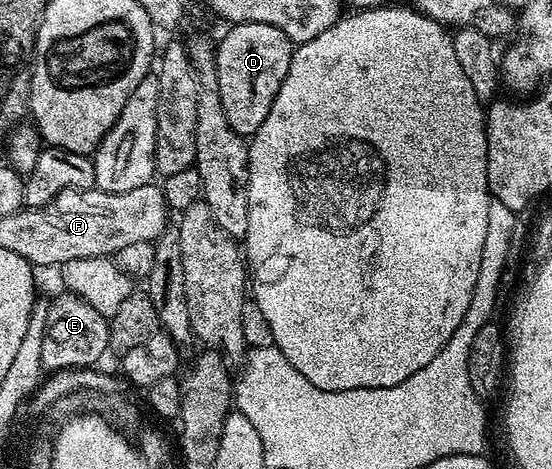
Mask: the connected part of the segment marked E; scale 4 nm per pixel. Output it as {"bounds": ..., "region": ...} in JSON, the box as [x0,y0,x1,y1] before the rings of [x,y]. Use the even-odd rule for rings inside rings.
{"bounds":[40,293,110,373],"region":[[[62,293],[59,299],[49,300],[48,323],[44,333],[44,349],[40,349],[42,369],[46,373],[70,373],[75,368],[93,368],[102,354],[110,351],[110,320],[105,315],[96,313],[88,301],[78,295]]]}

